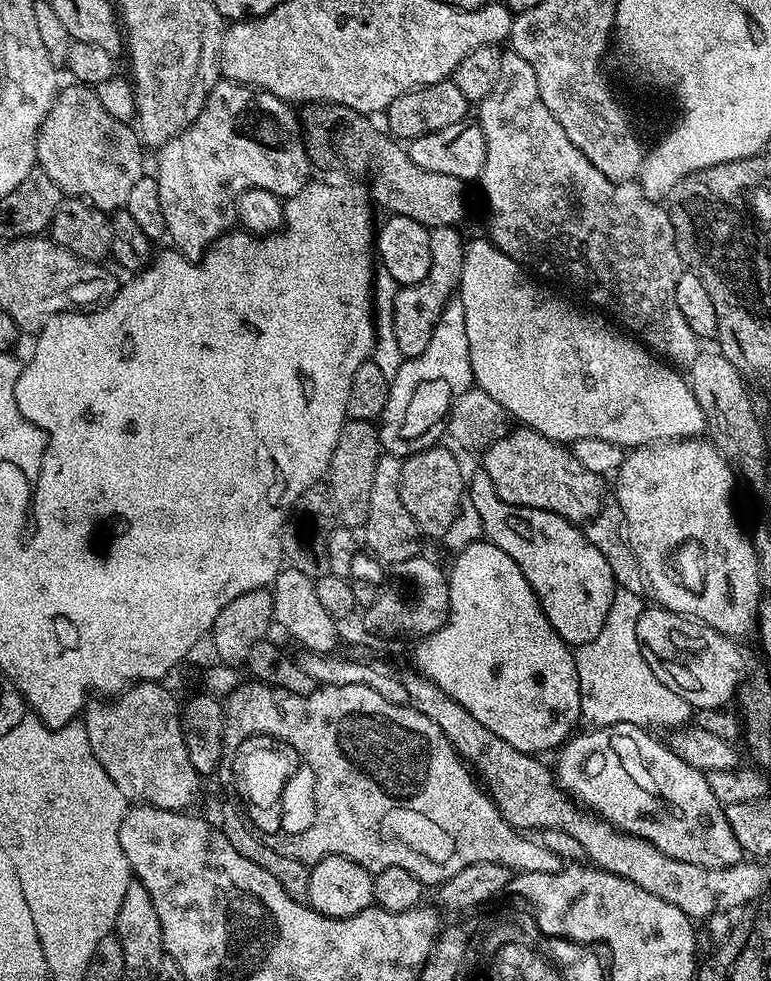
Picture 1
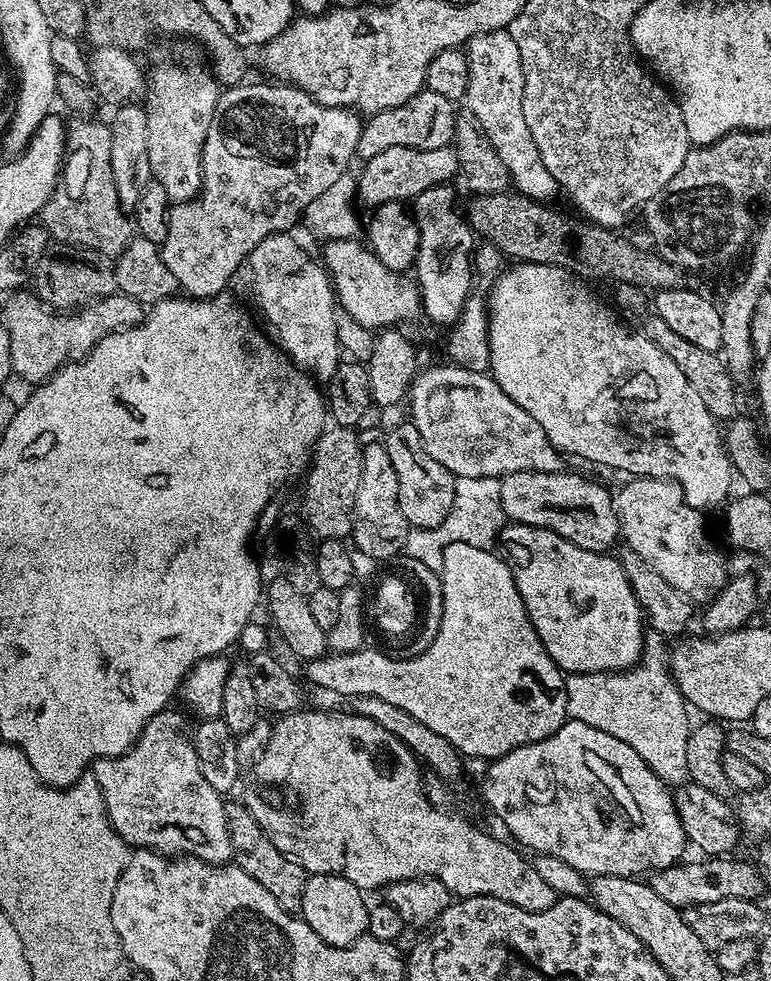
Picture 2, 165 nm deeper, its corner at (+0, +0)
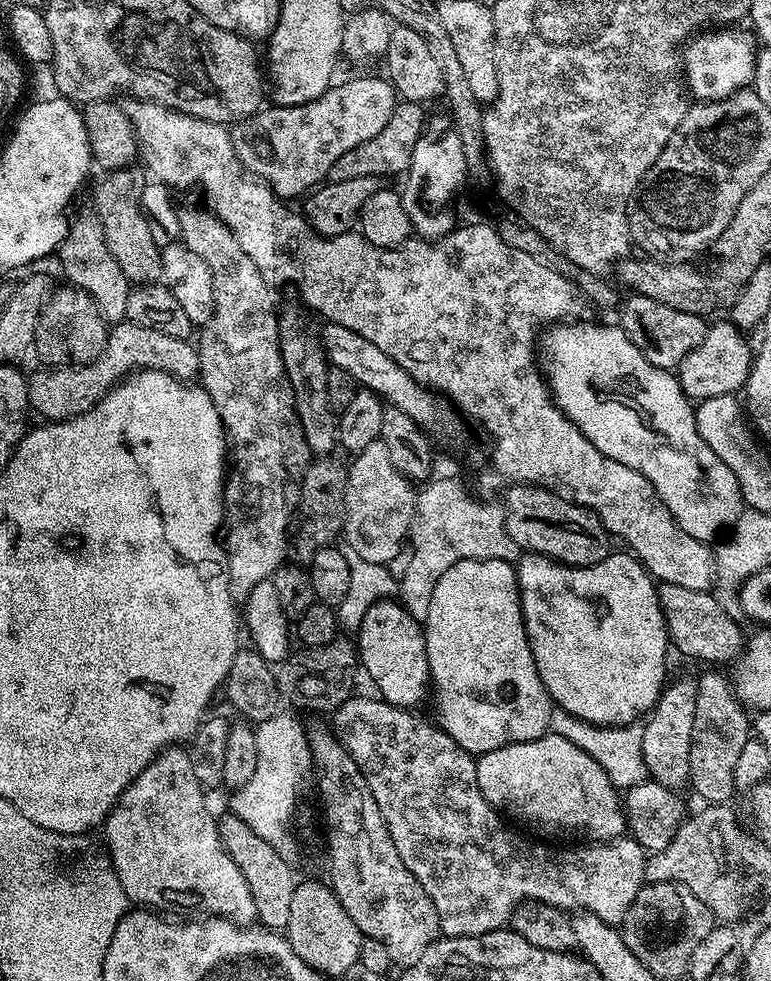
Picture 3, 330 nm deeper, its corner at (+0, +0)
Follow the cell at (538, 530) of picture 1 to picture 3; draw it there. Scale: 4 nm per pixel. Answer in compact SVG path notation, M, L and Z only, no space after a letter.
M613 551L602 562L581 568L575 568L573 564L559 564L557 560L552 560L548 556L529 552L521 555L515 565L516 581L520 587L520 609L524 615L524 629L528 635L530 650L534 654L534 666L538 670L538 678L542 678L542 682L548 691L548 697L552 699L553 705L559 711L569 712L586 722L601 726L634 724L641 718L647 717L652 707L656 705L656 699L660 697L661 692L666 687L664 675L668 672L670 641L668 639L668 628L664 625L657 581L648 575L647 570L644 569L643 564L636 559L635 555L629 554L627 551L624 552Z

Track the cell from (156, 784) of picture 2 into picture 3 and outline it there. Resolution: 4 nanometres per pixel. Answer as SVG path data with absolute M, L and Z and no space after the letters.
M173 746L157 754L150 762L150 766L146 766L146 770L142 770L142 774L138 774L138 778L122 793L119 802L112 807L112 812L102 825L104 840L108 843L109 854L112 855L110 867L116 873L118 882L122 882L122 890L126 890L129 901L141 909L155 910L160 914L172 914L168 912L174 911L175 908L181 908L184 912L192 912L188 914L207 914L212 918L232 920L241 926L255 925L257 918L254 894L250 894L250 886L246 886L246 878L242 878L242 870L238 870L238 866L234 866L234 858L230 858L226 846L222 846L219 823L214 816L212 820L211 814L208 813L208 804L204 801L204 796L206 796L206 789L198 782L198 778L194 778L194 762L187 747Z

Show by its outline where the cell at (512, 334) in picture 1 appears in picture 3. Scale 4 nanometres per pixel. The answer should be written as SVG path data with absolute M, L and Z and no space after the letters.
M576 322L553 324L542 336L542 368L546 373L552 399L564 411L565 416L570 418L570 422L574 422L574 426L578 426L578 430L582 430L582 434L586 434L586 438L590 442L594 442L594 446L598 446L598 450L602 450L602 454L606 454L606 458L614 458L618 462L622 462L622 466L630 466L630 470L638 470L638 474L642 474L650 481L656 491L656 497L664 503L666 510L670 510L672 517L680 523L680 528L686 530L686 534L690 534L690 538L712 542L721 534L727 533L732 525L736 523L741 512L745 511L746 501L744 494L741 492L738 478L734 478L730 466L726 466L726 462L722 462L722 458L718 458L718 454L714 454L714 450L710 450L710 446L706 446L702 434L698 432L696 409L693 401L689 400L687 394L682 390L679 379L669 369L659 368L651 364L644 357L644 351L638 346L634 346L634 342L630 342L630 338L626 338L626 334L615 323L572 323Z

